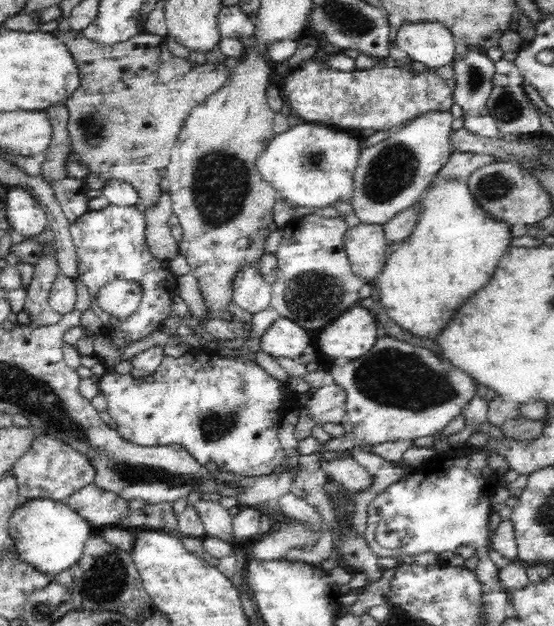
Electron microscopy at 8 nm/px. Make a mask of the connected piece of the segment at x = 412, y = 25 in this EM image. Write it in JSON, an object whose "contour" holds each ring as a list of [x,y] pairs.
{"contour":[[[404,21],[395,41],[413,61],[429,68],[440,68],[455,61],[454,37],[444,24],[437,21]]]}

